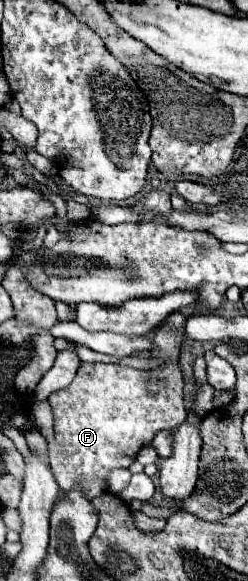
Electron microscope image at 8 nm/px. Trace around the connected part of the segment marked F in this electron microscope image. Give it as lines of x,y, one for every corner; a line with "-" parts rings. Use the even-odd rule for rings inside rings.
172,312
166,318
166,324
162,330
158,330
152,336
152,348
150,348
150,358
162,360
162,366
150,368
150,370
138,370
130,366
120,366
120,364
82,364
78,368
76,378
72,380
70,386
52,392
48,396
48,402
54,412
54,444
50,446
50,468
52,474
58,482
58,486
66,492
74,486
74,482
82,482
86,496
94,498
96,494
102,494
106,490
106,476
112,468
128,468
134,460
136,454
142,446
150,444
152,438
160,430
176,428
180,422
186,418
186,408
182,404
182,372
178,366
178,356
180,356
180,346
184,342
182,336
182,326
186,324
186,316
182,312
-
150,380
162,382
166,386
158,386
156,392
150,390

